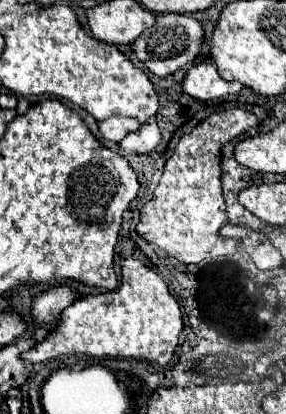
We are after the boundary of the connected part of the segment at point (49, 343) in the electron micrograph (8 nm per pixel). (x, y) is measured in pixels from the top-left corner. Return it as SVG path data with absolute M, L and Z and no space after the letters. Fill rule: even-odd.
M137 259L121 261L121 283L115 291L101 295L87 295L73 301L59 317L55 331L41 343L25 351L21 359L29 363L43 363L59 355L91 355L91 357L135 357L157 365L167 365L179 343L183 329L181 309L169 293L167 283Z

